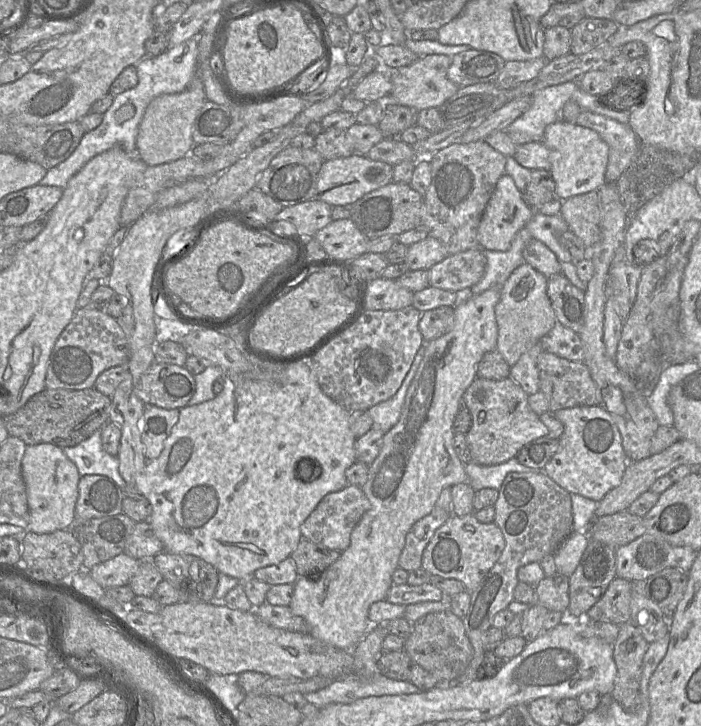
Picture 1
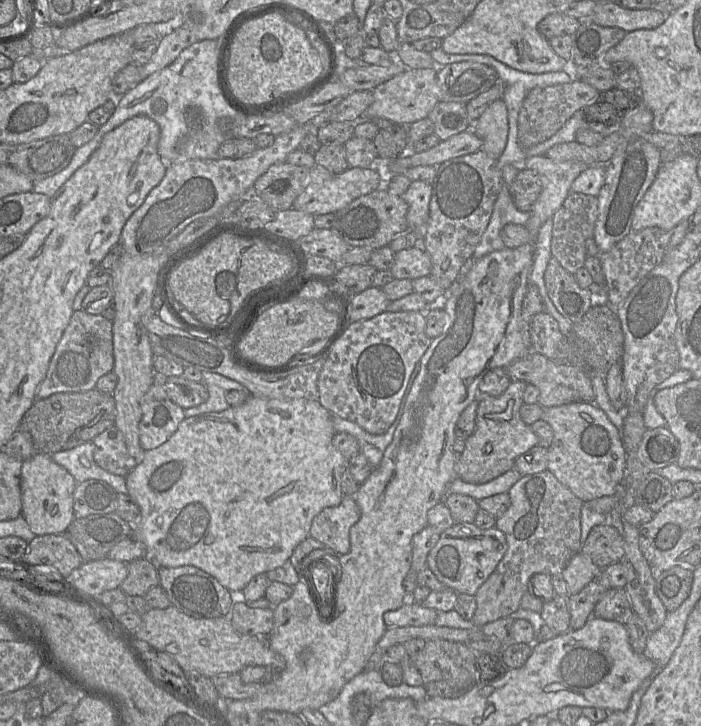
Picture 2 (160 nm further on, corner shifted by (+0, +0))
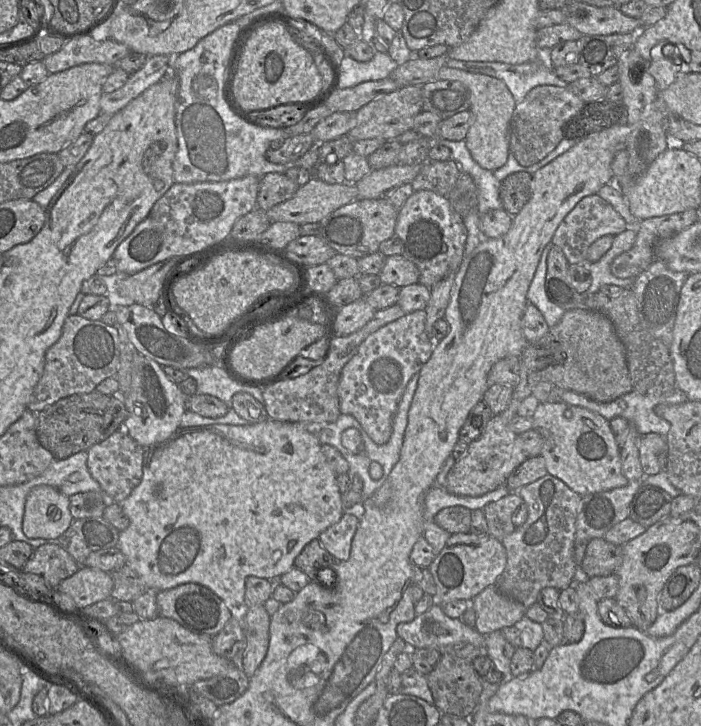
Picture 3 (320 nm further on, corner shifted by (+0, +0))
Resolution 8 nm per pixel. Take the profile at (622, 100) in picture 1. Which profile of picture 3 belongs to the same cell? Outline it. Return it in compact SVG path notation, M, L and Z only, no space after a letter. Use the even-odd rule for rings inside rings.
M605 98L590 102L562 126L563 138L581 140L611 126L626 123L626 109L622 101Z

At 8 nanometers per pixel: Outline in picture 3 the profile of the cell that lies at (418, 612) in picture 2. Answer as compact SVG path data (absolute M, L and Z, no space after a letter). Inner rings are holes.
M434 603L427 611L416 615L411 622L398 624L396 632L398 637L407 643L409 649L434 648L442 652L451 644L468 642L478 648L483 648L485 652L485 636L475 627L464 624L460 618L447 616L439 603Z

